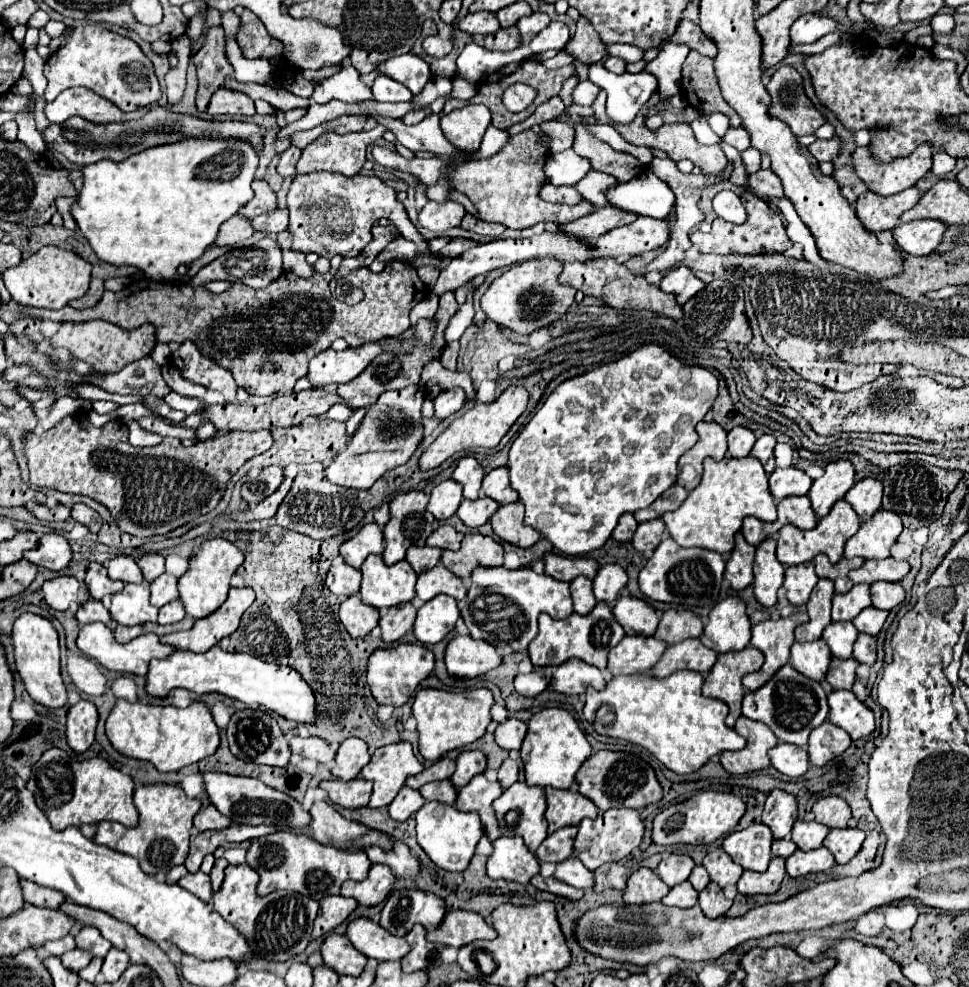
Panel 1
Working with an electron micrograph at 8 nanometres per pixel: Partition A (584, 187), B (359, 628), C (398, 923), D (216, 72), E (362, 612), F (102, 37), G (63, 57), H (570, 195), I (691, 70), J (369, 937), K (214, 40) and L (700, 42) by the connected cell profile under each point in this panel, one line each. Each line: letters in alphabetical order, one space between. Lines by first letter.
A
B E
C
D K
F G
H
I
J
L

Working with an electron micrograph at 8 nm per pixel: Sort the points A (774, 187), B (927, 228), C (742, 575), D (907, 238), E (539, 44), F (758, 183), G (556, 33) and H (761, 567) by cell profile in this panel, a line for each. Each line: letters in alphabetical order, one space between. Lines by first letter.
A F
B D
C
E G
H

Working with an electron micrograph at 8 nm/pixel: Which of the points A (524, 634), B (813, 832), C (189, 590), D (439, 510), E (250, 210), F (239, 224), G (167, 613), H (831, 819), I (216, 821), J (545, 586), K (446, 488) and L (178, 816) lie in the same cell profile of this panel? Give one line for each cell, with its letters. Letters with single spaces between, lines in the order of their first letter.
A J
B
C
D K
E
F
G
H
I
L

